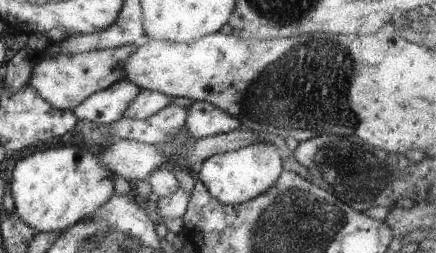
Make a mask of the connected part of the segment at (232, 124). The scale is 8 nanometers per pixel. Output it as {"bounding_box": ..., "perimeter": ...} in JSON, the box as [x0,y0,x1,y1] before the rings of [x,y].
{"bounding_box":[183,101,242,138],"perimeter":[[[195,101],[187,108],[188,116],[183,126],[188,130],[188,134],[196,138],[226,134],[242,128],[240,120],[213,104]]]}

